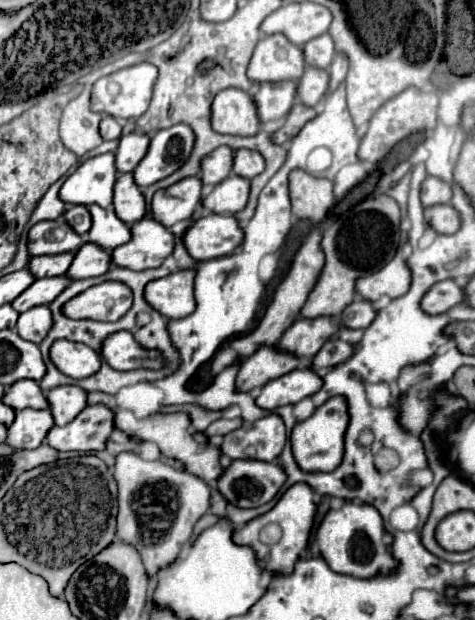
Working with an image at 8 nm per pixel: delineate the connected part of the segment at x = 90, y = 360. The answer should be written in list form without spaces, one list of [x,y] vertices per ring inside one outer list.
[[[56,340],[50,348],[52,364],[70,378],[88,378],[100,370],[100,356],[86,344]]]

